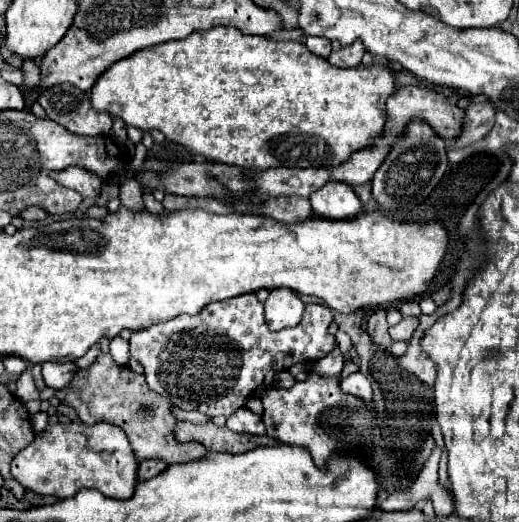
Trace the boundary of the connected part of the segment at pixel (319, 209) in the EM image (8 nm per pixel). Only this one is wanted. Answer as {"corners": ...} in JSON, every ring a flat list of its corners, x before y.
{"corners":[[327,182,315,190,309,198,313,214,327,220,345,220,353,218,363,210,361,200,355,196,353,188,345,182]]}

